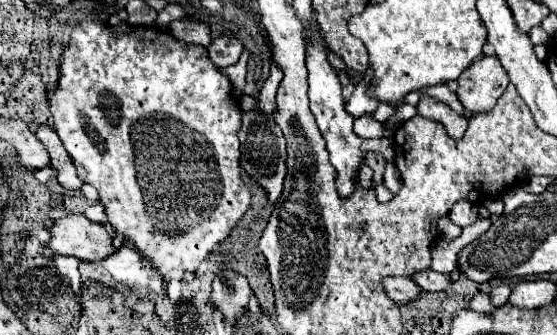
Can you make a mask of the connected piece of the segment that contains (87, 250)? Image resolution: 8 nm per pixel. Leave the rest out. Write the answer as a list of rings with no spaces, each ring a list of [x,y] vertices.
[[[82,213],[56,219],[50,227],[50,241],[46,247],[56,255],[78,257],[82,261],[100,261],[116,251],[106,227],[92,223]]]

